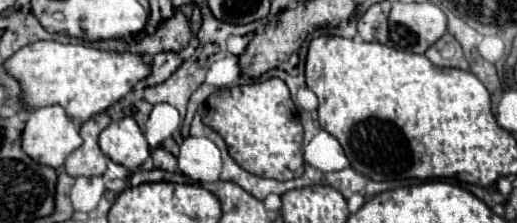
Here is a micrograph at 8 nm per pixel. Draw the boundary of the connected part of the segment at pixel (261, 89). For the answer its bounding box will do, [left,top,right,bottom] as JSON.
[202,78,304,180]

